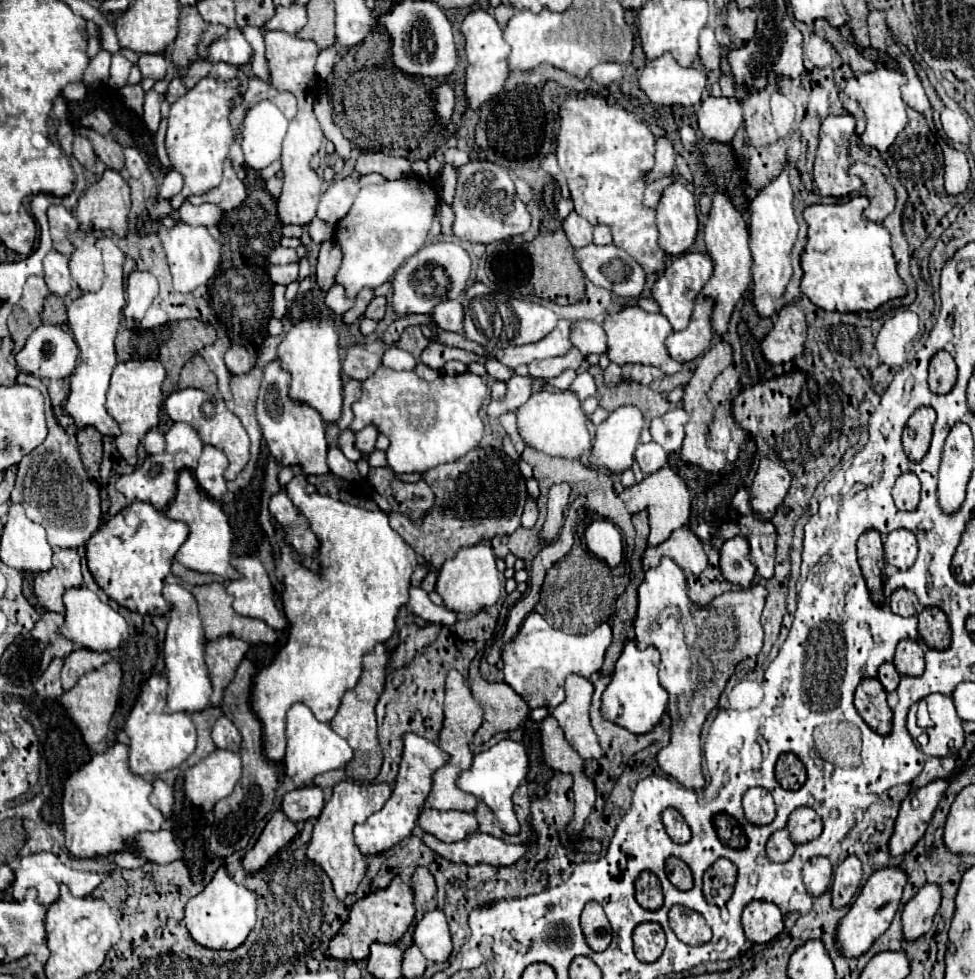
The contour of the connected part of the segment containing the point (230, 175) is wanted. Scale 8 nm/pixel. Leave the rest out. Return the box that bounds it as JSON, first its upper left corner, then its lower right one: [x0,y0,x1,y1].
[191,159,247,211]

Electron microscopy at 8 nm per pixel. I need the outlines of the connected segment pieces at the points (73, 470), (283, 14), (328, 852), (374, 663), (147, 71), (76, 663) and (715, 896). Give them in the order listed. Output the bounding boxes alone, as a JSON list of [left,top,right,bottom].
[[11,429,101,549],[263,3,307,35],[307,781,391,899],[331,643,387,781],[139,55,167,81],[61,649,111,689],[703,859,737,907]]

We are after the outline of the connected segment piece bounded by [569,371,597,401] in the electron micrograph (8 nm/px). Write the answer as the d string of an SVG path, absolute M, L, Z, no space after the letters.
M581 373L581 375L577 375L575 377L575 381L571 383L571 387L569 387L581 401L585 401L589 395L595 395L595 381L593 381L593 377L591 377L591 373Z

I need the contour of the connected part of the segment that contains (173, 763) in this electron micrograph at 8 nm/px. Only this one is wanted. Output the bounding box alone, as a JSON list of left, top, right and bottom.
[125,675,197,775]

